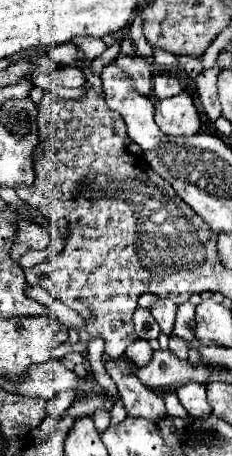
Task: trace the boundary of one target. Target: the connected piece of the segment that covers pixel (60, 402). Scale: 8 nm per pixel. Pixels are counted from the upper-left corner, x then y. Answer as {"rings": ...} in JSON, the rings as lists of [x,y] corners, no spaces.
{"rings":[[[68,390],[68,392],[58,392],[54,398],[52,398],[52,404],[50,404],[50,408],[48,408],[48,420],[52,420],[52,418],[60,418],[66,410],[68,410],[68,406],[74,402],[74,398],[76,398],[76,392],[72,392],[72,390]]]}

